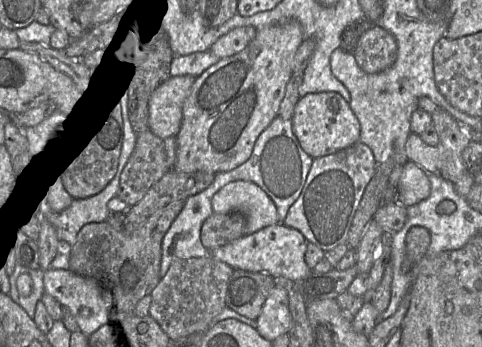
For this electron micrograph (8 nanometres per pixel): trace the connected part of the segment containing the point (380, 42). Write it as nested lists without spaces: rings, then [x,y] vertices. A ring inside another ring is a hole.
[[[372,25],[360,37],[353,55],[364,72],[379,73],[395,63],[397,42],[391,33]]]

